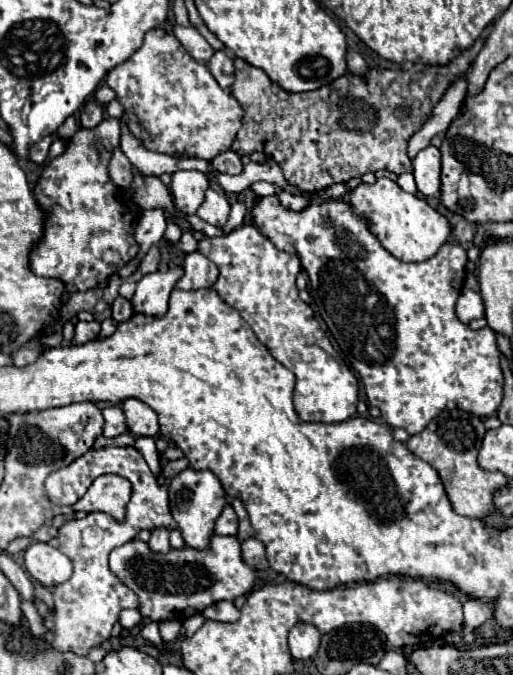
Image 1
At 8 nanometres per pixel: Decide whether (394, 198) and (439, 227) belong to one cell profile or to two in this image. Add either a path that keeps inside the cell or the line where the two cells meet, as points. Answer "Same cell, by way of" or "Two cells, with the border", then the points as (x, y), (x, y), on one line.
Same cell, by way of (406, 217), (433, 220)

